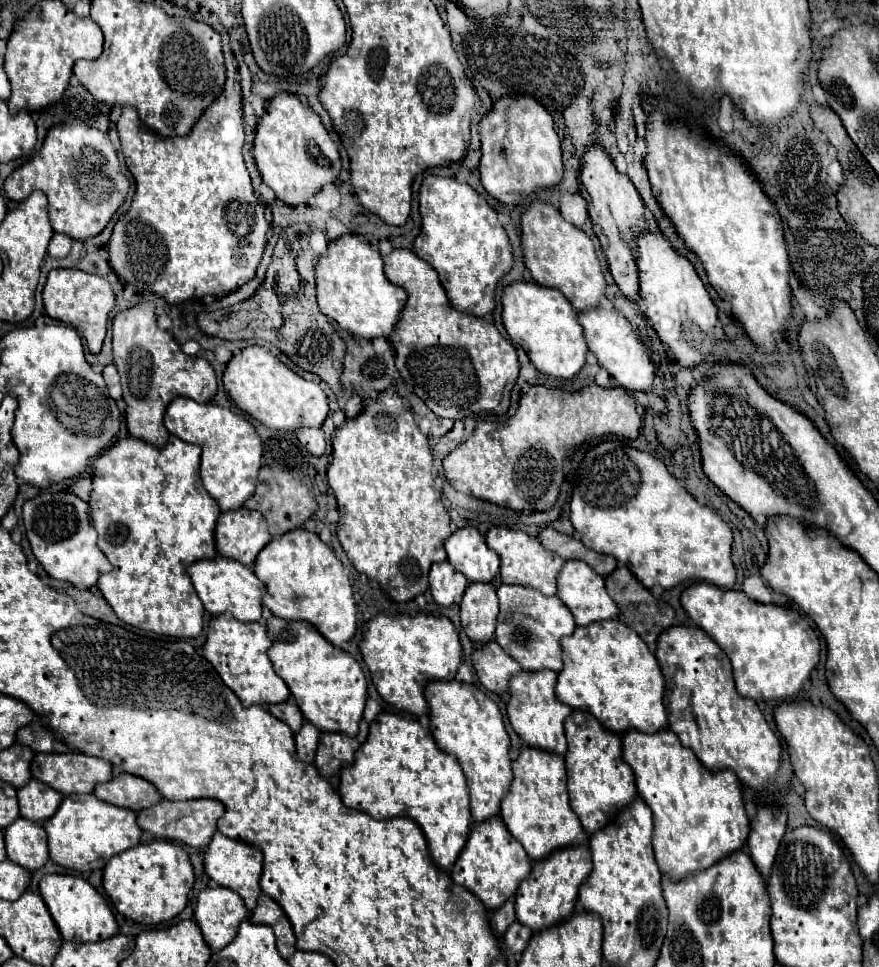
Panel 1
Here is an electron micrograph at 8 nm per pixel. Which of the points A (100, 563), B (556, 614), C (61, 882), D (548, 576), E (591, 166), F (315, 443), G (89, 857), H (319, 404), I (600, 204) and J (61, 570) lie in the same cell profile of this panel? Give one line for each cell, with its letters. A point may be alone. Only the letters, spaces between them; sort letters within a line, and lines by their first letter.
A J
B
C
D
E I
F
G
H

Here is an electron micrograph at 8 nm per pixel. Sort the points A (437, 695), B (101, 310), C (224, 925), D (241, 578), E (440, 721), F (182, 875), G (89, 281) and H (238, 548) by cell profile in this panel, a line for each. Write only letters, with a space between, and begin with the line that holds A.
A E
B G
C
D
F
H

